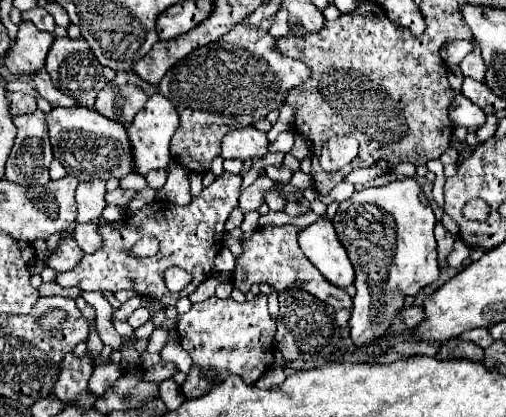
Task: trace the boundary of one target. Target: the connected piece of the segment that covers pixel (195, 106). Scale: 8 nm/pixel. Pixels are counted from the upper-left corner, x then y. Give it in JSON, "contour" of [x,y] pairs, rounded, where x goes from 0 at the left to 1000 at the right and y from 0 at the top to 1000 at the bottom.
{"contour":[[[466,58],[431,101],[383,120],[324,177],[312,221],[332,230],[356,273],[356,307],[336,341],[340,384],[403,417],[415,408],[419,379],[435,369],[435,341],[447,317],[494,302],[534,264],[549,264],[565,221],[609,192],[609,158],[538,120],[542,101],[545,91],[526,72]]]}

